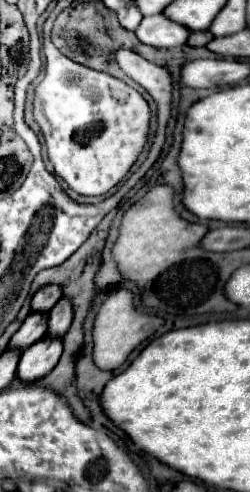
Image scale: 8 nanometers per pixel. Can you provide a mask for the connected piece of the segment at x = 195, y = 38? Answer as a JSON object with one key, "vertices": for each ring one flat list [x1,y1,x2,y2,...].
{"vertices":[[196,31,196,33,190,33,188,37,188,45,190,47,204,47,208,45,208,41,212,41,212,33,210,31]]}

